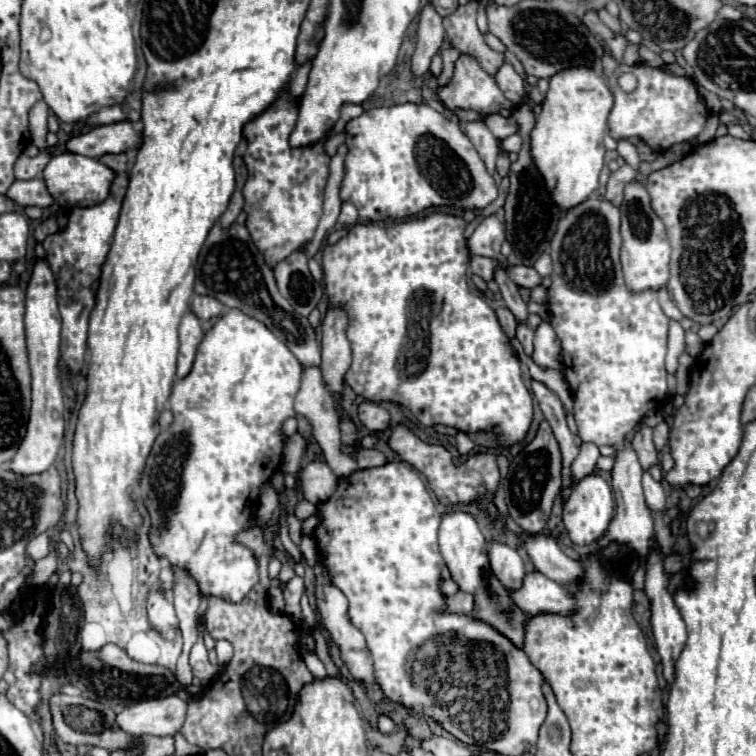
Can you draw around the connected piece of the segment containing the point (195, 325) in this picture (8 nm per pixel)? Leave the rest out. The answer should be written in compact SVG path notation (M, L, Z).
M192 312L184 314L178 330L180 330L180 354L178 354L176 378L182 380L192 370L196 350L198 350L198 344L202 342L202 338L204 338L204 334L202 334L202 328L200 328L200 320Z

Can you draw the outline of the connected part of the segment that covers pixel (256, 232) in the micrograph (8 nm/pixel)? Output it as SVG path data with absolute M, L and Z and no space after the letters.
M284 92L266 112L256 116L244 128L248 140L248 150L244 154L248 168L248 180L244 184L244 210L248 214L246 228L270 266L292 252L302 250L312 240L322 216L322 194L330 158L322 144L312 148L290 148L288 136L294 130L296 112L296 104L292 104L288 92Z

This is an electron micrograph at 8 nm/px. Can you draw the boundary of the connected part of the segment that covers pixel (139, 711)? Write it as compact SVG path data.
M178 692L164 698L152 698L144 700L142 704L132 704L130 708L124 708L118 712L116 722L118 726L128 732L128 734L154 734L154 736L174 736L182 730L186 712L188 712L188 702L191 700L191 694L188 698L178 698Z

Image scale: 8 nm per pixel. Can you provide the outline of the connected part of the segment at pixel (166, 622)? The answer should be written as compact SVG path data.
M156 584L148 596L148 618L154 628L158 628L166 638L174 638L178 628L178 618L174 604L164 596L160 584Z

